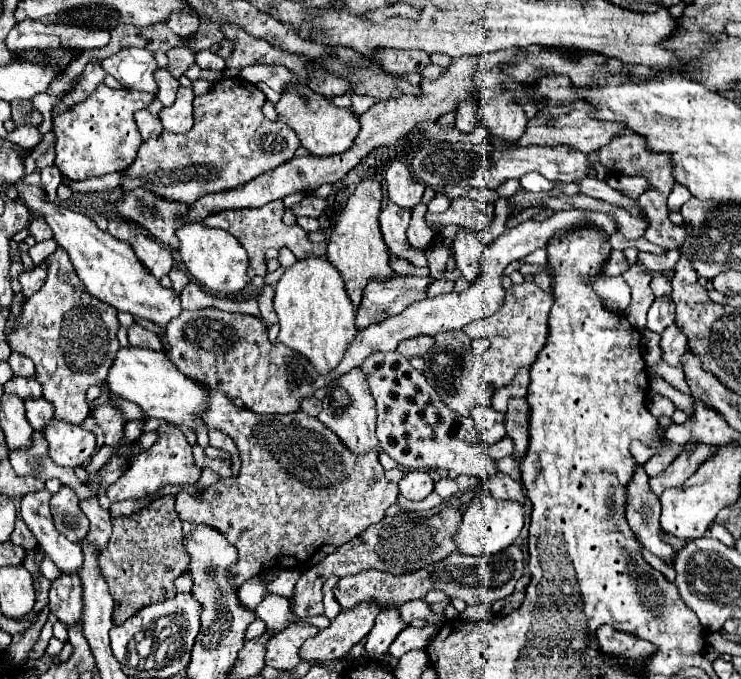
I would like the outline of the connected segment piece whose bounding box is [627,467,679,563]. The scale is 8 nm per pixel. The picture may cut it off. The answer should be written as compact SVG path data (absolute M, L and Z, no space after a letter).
M643 467L637 469L629 487L631 497L627 501L627 521L633 527L633 533L647 551L663 561L675 563L679 551L663 539L663 529L659 525L659 497L649 491L649 477L645 475Z

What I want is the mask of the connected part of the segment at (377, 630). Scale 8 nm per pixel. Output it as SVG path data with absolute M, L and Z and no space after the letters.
M389 609L389 611L381 611L375 619L375 627L371 629L371 633L365 637L365 649L369 653L371 659L381 661L387 651L389 645L393 643L393 639L405 629L405 623L399 617L397 609Z

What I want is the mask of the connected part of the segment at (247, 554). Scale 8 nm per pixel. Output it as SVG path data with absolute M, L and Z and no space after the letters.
M211 391L209 411L205 415L207 429L219 429L229 435L241 459L241 469L237 477L227 477L205 489L203 501L181 493L177 495L177 513L181 519L193 523L205 523L217 527L229 543L239 551L239 561L229 569L233 575L233 585L245 583L249 577L263 571L281 571L303 565L311 559L323 545L345 545L349 539L357 537L371 523L385 517L387 507L397 503L397 483L385 479L385 471L377 459L377 451L367 455L351 453L333 431L329 431L317 417L303 411L291 415L257 415L249 409L235 407L219 391Z

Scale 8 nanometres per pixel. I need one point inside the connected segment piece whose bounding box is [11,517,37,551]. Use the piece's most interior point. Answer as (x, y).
(21, 536)

